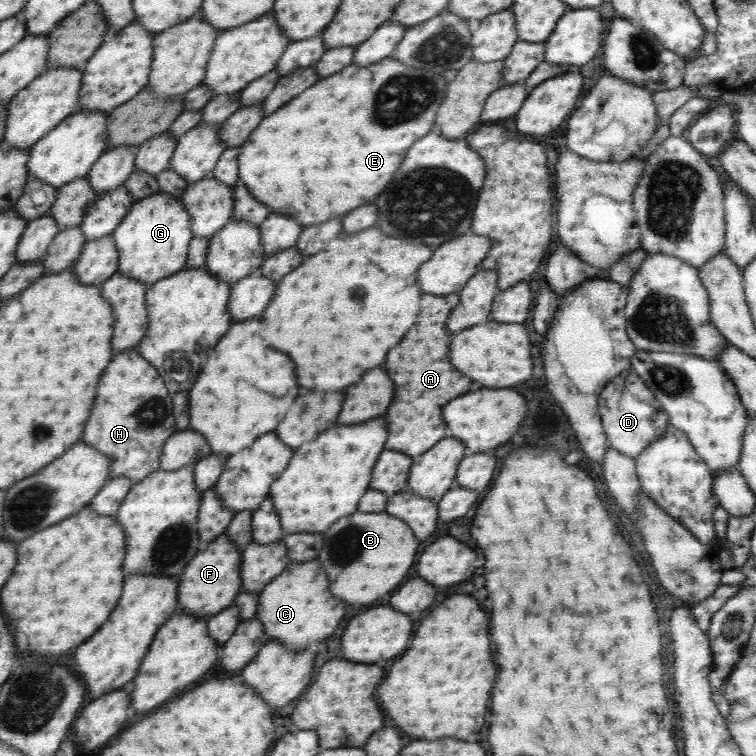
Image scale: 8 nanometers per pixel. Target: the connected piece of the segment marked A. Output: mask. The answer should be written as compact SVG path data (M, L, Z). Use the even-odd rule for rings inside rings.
M458 293L444 296L422 294L418 320L414 322L412 330L408 330L408 334L400 340L400 344L396 348L392 348L386 356L386 362L384 362L386 374L388 374L388 378L392 378L392 382L396 378L396 382L394 382L396 402L392 402L392 408L388 406L388 412L384 416L386 426L388 426L388 437L386 437L384 445L386 450L392 449L415 457L430 450L442 438L452 436L452 434L448 434L446 424L440 416L442 406L448 400L466 394L472 384L472 380L464 378L450 364L448 346L446 346L448 332L446 332L444 324L448 320L448 314L459 302Z

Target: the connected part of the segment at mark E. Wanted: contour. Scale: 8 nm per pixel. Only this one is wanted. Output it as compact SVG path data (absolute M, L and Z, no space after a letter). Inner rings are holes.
M394 56L383 58L374 64L368 66L356 66L350 64L346 68L342 68L340 72L321 78L314 83L310 88L303 90L298 96L289 100L284 106L280 106L274 114L264 117L259 125L251 132L251 136L239 147L239 154L237 157L238 164L238 179L244 182L244 186L248 188L248 192L260 202L269 213L284 214L294 218L298 224L302 226L314 226L326 220L332 220L336 216L344 216L350 210L364 206L364 204L372 204L376 200L376 196L388 186L388 180L392 180L392 174L400 169L400 164L404 160L404 154L413 146L416 140L423 138L430 133L430 129L436 124L436 113L442 99L446 95L448 89L448 81L444 74L434 74L430 70L414 70L402 64L400 60L396 60Z

